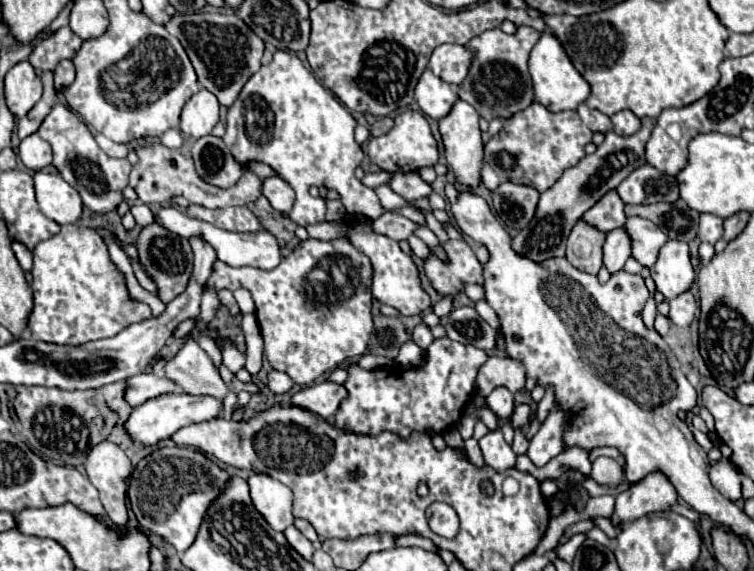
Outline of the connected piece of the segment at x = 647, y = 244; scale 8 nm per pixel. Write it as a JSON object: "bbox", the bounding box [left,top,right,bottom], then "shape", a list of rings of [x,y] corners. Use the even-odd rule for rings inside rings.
{"bbox":[625,218,669,268],"shape":[[[627,218],[625,228],[633,240],[633,258],[637,258],[643,266],[651,268],[657,262],[661,246],[669,240],[669,236],[651,220],[645,218]]]}

